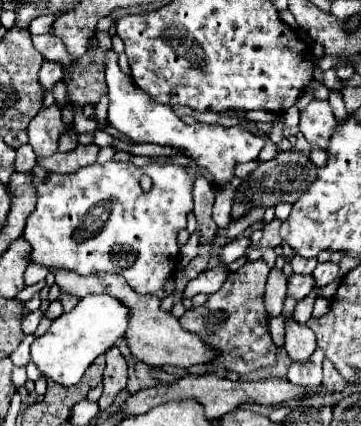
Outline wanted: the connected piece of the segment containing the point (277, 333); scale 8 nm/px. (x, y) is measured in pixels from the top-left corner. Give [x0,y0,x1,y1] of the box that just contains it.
[269,316,285,347]

